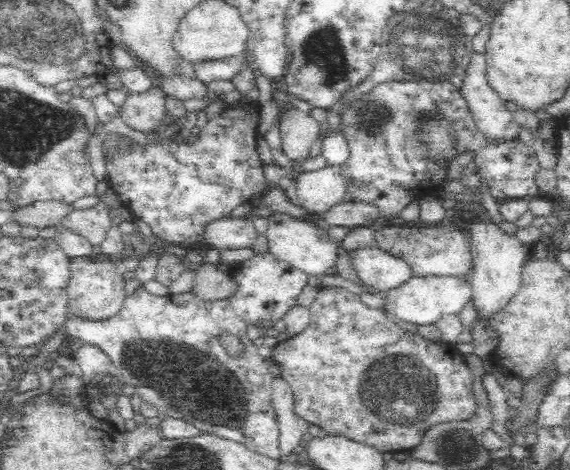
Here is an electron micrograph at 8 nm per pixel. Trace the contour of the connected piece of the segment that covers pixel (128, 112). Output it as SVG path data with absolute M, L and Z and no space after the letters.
M154 85L143 92L128 92L121 106L121 117L135 131L149 133L163 121L167 112L166 94Z

